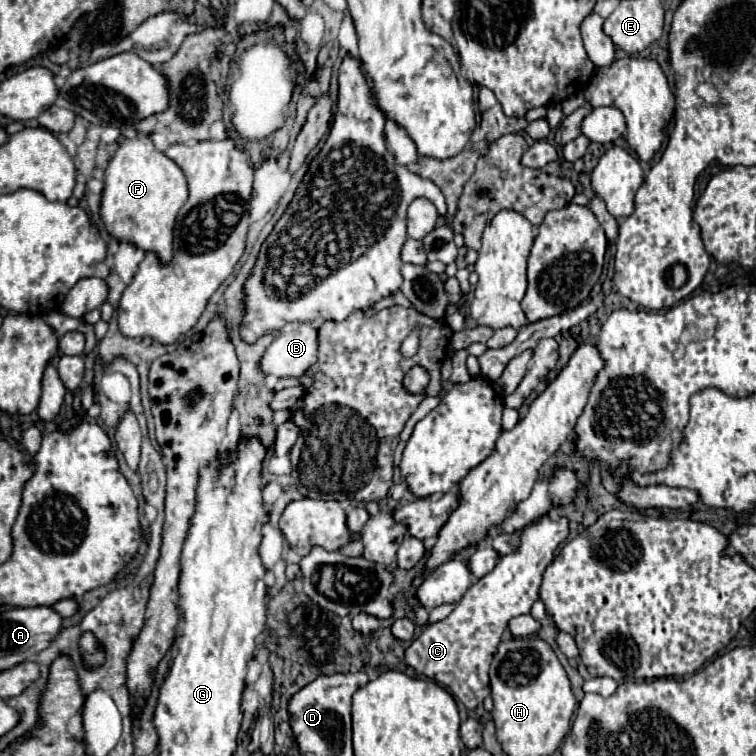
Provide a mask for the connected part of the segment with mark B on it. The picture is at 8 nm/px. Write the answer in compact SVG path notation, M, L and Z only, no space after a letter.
M312 323L286 325L262 357L262 371L276 377L300 377L318 361L318 329Z

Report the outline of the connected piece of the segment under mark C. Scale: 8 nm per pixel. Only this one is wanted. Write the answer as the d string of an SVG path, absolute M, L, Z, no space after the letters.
M544 517L540 523L526 527L520 533L520 549L512 555L506 555L498 561L494 571L490 571L486 577L478 579L466 595L460 599L458 607L442 621L426 627L418 639L412 641L412 645L406 649L406 663L414 667L418 673L426 675L428 679L444 685L460 703L464 703L466 709L476 709L488 695L490 695L490 679L488 679L488 667L494 657L496 645L500 643L500 637L512 617L530 613L532 603L538 599L538 589L542 581L542 573L554 559L556 547L568 537L568 521L552 521L550 517Z

